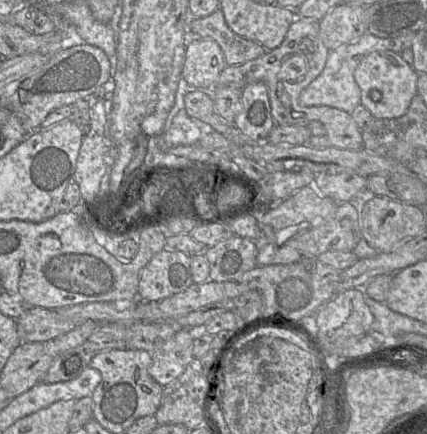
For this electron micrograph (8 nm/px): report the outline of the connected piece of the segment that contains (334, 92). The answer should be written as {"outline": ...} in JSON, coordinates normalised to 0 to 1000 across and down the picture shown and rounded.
{"outline":[[[855,76],[852,81],[848,81],[841,90],[831,92],[831,94],[824,94],[824,97],[817,97],[817,99],[810,99],[806,104],[799,104],[794,106],[792,111],[773,118],[770,122],[770,129],[766,134],[766,141],[763,141],[763,147],[761,147],[761,154],[756,159],[756,164],[749,168],[749,173],[738,182],[733,184],[703,217],[703,224],[700,224],[700,237],[707,242],[707,244],[770,244],[770,247],[780,247],[780,249],[787,249],[787,251],[796,251],[796,253],[803,253],[817,263],[824,260],[824,256],[838,244],[843,242],[843,230],[845,230],[845,207],[841,203],[841,198],[836,196],[831,182],[829,182],[829,164],[831,159],[836,157],[836,152],[841,150],[841,145],[845,143],[845,138],[859,129],[862,124],[867,122],[874,122],[874,120],[881,120],[881,118],[892,118],[892,111],[895,106],[911,106],[911,104],[899,104],[895,99],[923,99],[927,94],[932,94],[932,88],[934,83],[927,83],[927,85],[916,85],[916,88],[888,88],[888,85],[881,85],[867,76]]]}

